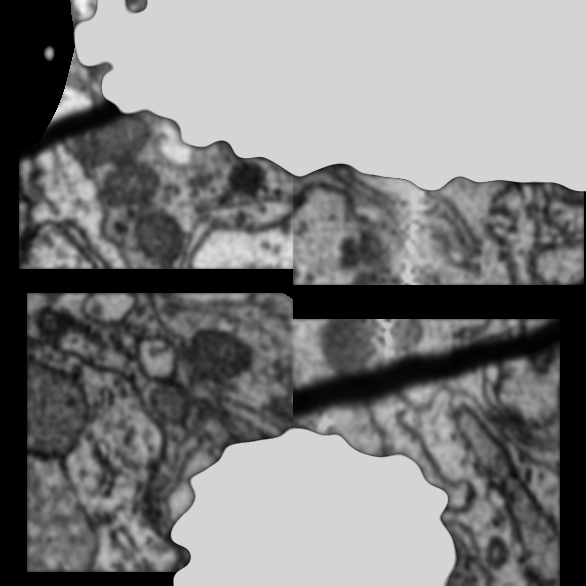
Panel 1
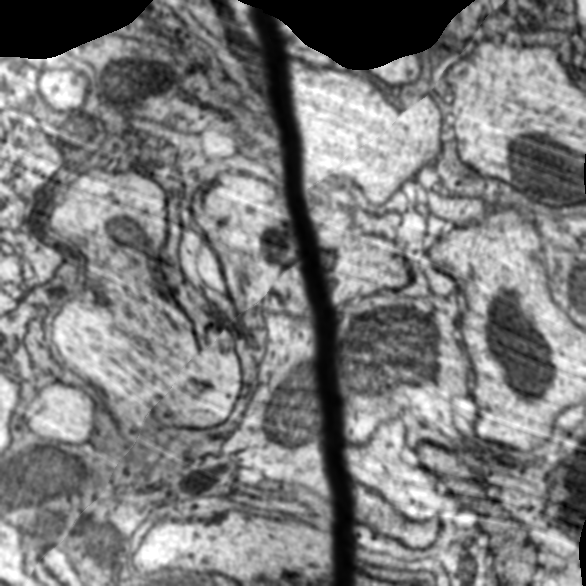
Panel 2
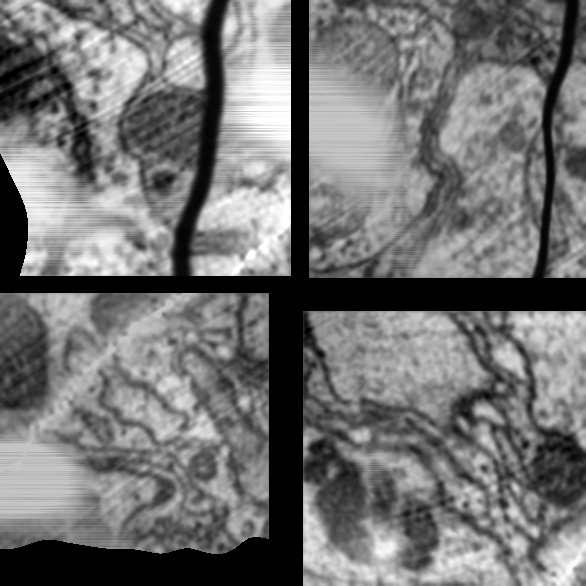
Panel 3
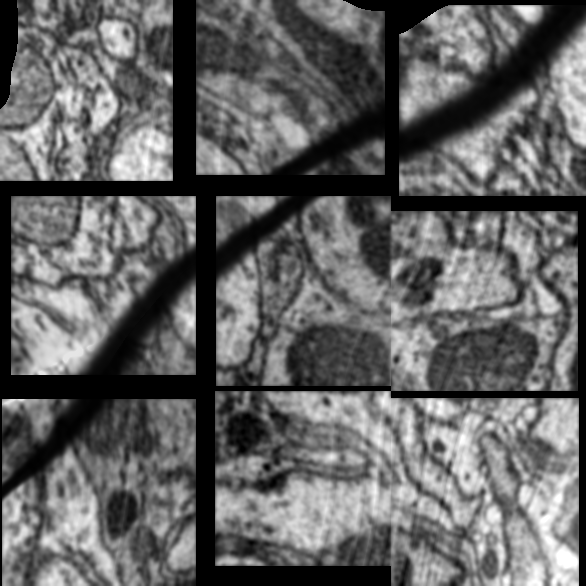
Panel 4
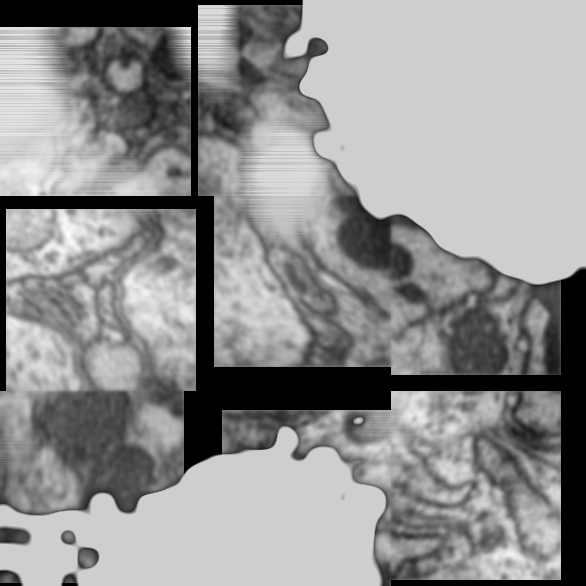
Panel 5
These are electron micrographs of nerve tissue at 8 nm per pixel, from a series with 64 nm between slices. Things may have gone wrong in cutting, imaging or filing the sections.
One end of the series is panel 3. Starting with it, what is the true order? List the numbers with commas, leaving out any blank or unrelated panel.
3, 4, 2, 1, 5

